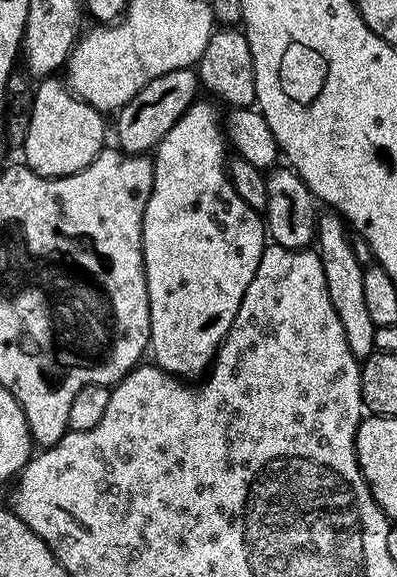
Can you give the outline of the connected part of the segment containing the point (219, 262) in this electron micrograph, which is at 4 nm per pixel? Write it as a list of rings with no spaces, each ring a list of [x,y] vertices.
[[[197,99],[193,102],[188,110],[184,114],[182,114],[181,118],[175,122],[174,126],[171,127],[169,131],[167,131],[166,135],[155,148],[155,155],[152,158],[153,162],[153,190],[149,192],[149,202],[145,205],[145,214],[143,215],[143,223],[141,224],[141,254],[145,256],[145,282],[147,283],[147,291],[149,292],[149,349],[151,350],[151,357],[153,353],[152,360],[156,362],[160,368],[164,369],[166,373],[173,374],[174,377],[178,379],[189,379],[185,377],[193,377],[196,373],[204,374],[206,370],[210,368],[211,362],[216,358],[218,349],[221,348],[221,343],[224,341],[225,337],[229,334],[229,328],[231,327],[231,323],[235,319],[235,315],[239,311],[239,303],[243,299],[243,295],[247,291],[247,287],[251,283],[253,279],[255,279],[255,273],[259,271],[259,259],[263,255],[263,251],[265,250],[267,244],[267,228],[266,223],[263,220],[262,214],[252,209],[248,205],[248,203],[244,202],[243,199],[240,198],[240,195],[236,193],[236,189],[233,185],[233,182],[230,179],[228,174],[228,166],[227,166],[227,156],[225,157],[225,145],[227,149],[227,141],[225,138],[225,133],[223,130],[223,121],[217,118],[217,113],[213,110],[214,102],[212,100],[202,101],[202,99]]]

